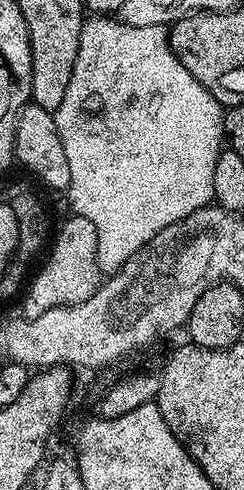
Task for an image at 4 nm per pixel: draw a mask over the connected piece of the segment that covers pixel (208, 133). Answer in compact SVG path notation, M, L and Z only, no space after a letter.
M94 16L83 21L80 32L80 52L76 52L76 60L72 68L72 80L68 80L68 92L60 108L53 111L56 120L56 132L60 132L60 144L64 144L64 156L68 156L68 176L70 177L70 206L75 215L84 220L92 220L96 227L96 260L99 271L103 275L114 274L124 263L132 260L156 232L168 228L168 224L176 224L176 220L184 220L201 206L211 205L214 198L212 188L212 172L216 172L216 160L224 149L224 108L208 92L208 88L198 84L196 76L188 72L176 60L170 50L170 36L163 27L145 26L136 28L127 22L119 22L114 16Z

